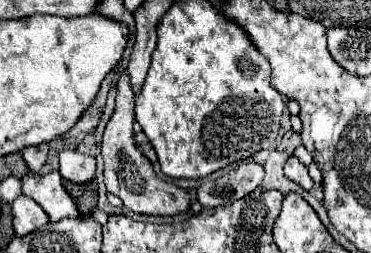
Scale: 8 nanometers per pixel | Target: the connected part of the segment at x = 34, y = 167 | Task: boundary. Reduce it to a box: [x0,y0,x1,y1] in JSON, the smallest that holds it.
[22,144,48,172]

